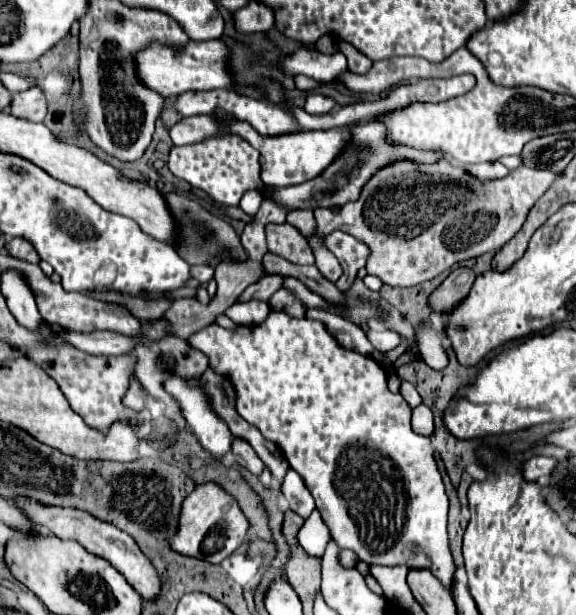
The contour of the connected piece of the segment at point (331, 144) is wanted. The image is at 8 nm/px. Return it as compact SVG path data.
M236 121L234 125L230 125L232 133L242 135L244 139L250 141L252 147L260 151L260 163L262 163L260 179L264 185L274 185L274 187L298 185L320 175L320 171L324 171L324 167L328 167L328 163L336 157L336 151L340 151L340 147L348 143L346 137L348 129L350 127L332 129L332 131L300 131L296 135L280 135L280 137L264 137L264 135L260 137L250 123Z

